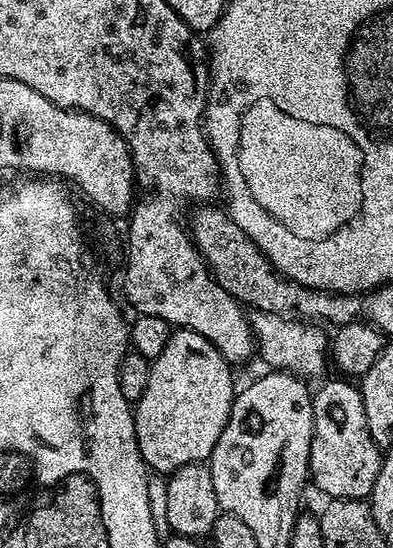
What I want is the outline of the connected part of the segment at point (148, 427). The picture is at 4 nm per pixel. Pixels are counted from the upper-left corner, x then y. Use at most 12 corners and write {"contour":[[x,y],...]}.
{"contour":[[172,331],[133,408],[152,473],[210,461],[237,385],[209,338]]}

